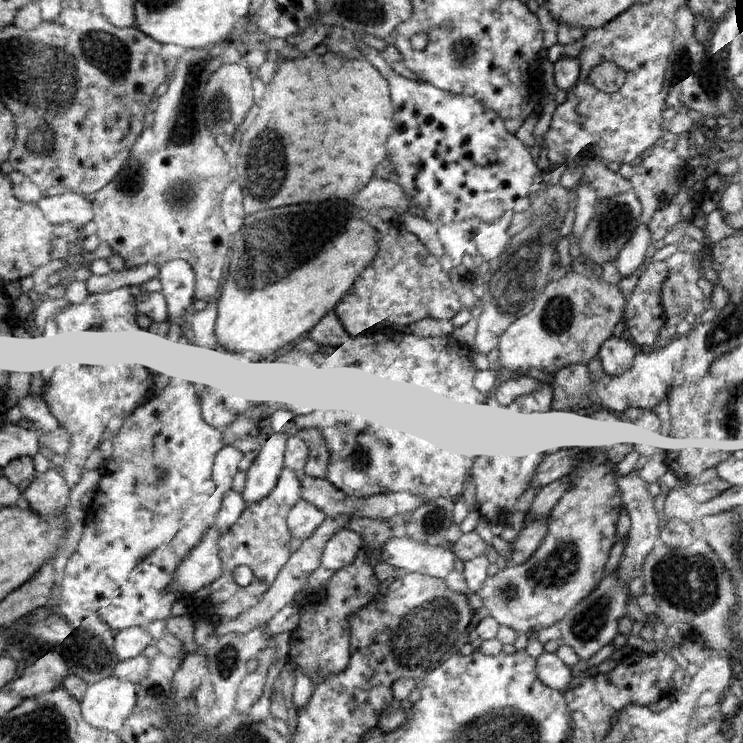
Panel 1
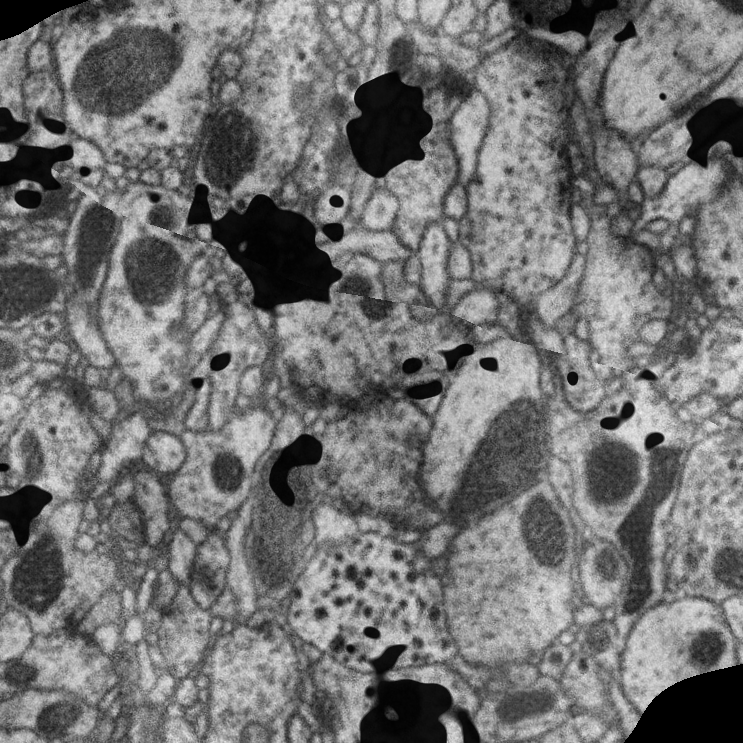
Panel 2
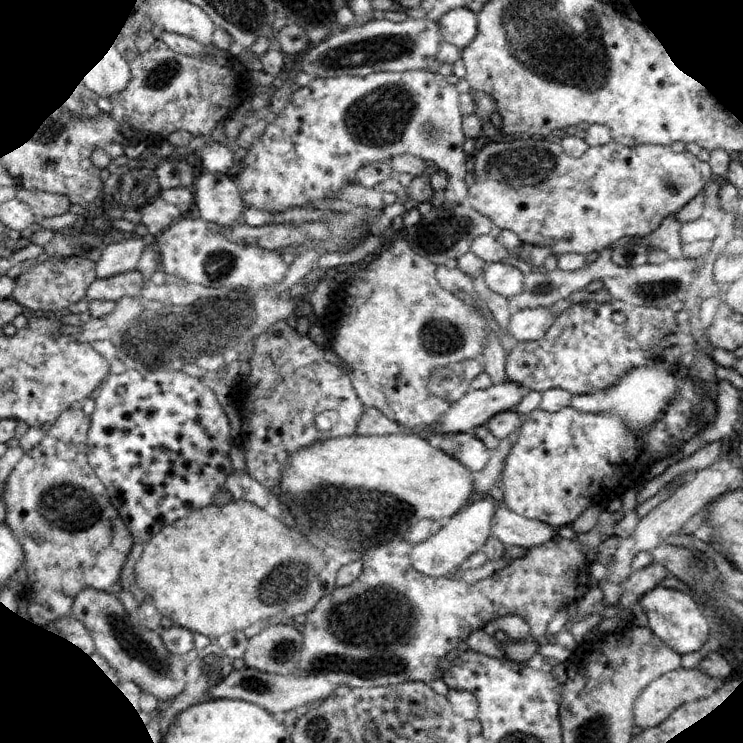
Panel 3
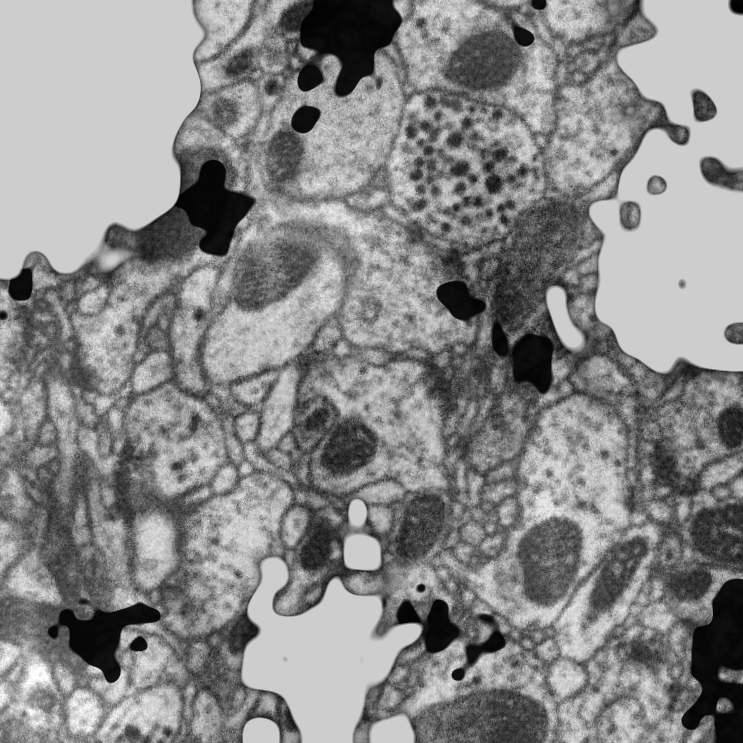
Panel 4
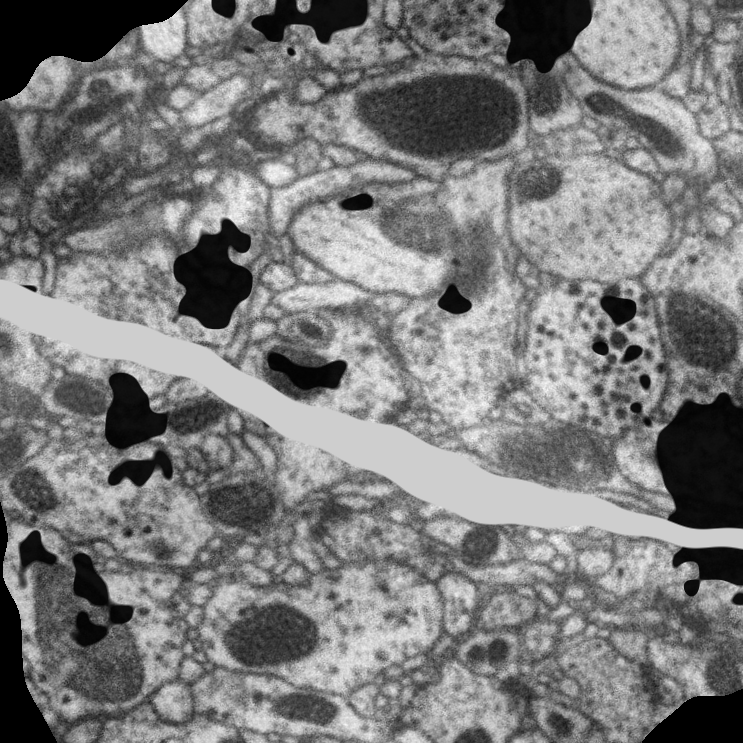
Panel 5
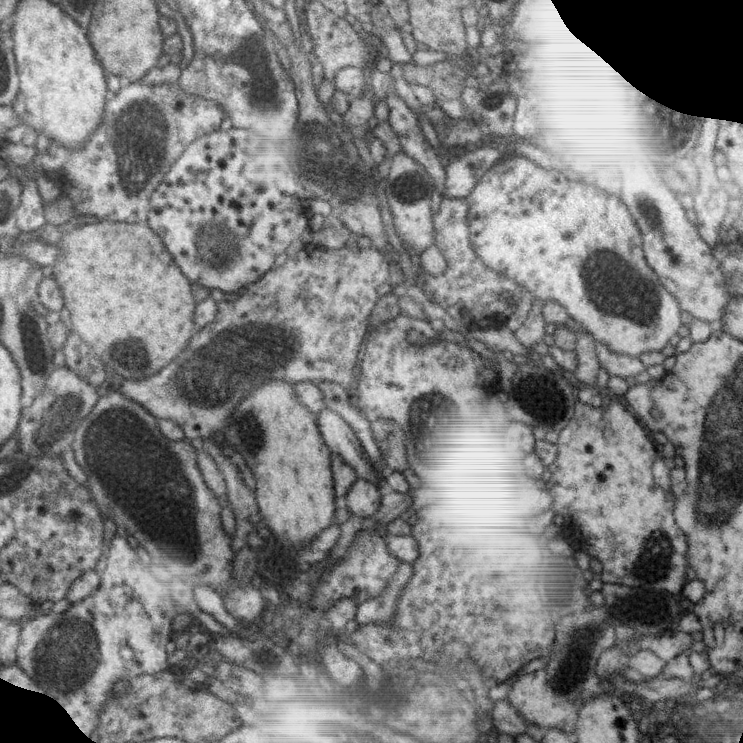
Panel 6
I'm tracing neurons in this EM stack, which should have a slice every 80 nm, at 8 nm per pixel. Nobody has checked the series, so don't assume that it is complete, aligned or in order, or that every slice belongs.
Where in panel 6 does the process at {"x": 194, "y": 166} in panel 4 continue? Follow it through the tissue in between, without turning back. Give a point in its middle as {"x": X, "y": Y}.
{"x": 152, "y": 485}

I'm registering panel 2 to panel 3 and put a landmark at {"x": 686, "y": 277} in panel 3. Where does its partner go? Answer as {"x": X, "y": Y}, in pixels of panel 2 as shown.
{"x": 393, "y": 40}

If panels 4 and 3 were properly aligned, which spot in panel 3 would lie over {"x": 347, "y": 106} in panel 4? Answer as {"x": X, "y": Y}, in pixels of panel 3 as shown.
{"x": 196, "y": 573}

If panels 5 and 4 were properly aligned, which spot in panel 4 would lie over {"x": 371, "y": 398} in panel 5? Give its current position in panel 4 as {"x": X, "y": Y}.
{"x": 410, "y": 397}

